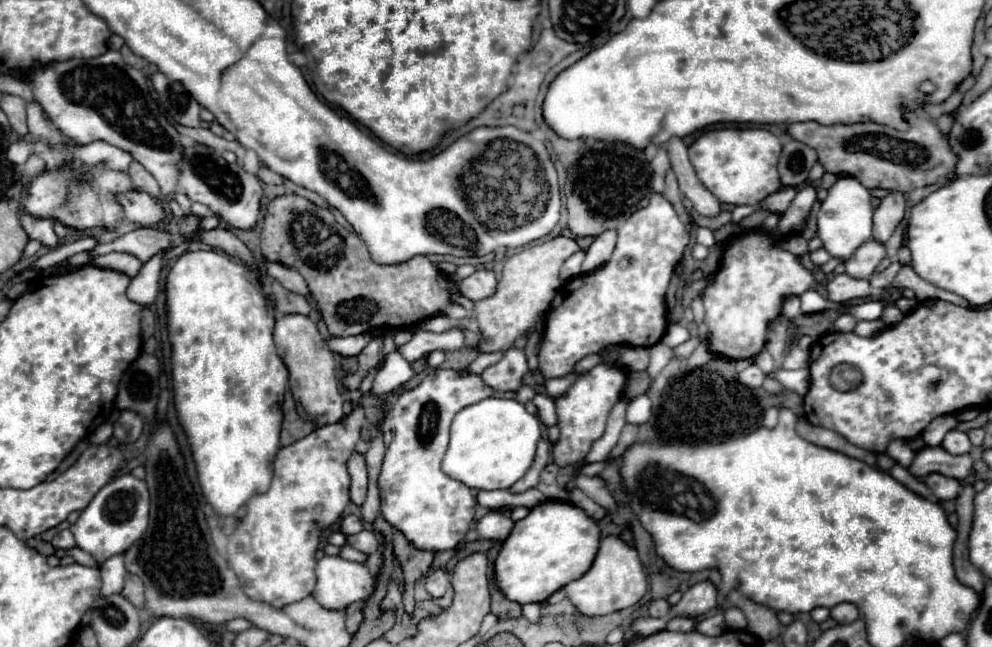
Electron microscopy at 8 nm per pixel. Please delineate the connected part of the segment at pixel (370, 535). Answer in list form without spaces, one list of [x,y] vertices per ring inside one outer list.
[[[363,529],[361,533],[351,535],[351,537],[349,537],[349,543],[351,543],[351,547],[355,547],[355,549],[367,553],[367,555],[371,555],[371,553],[375,553],[375,551],[379,549],[381,539],[379,539],[379,535],[377,535],[375,531]]]

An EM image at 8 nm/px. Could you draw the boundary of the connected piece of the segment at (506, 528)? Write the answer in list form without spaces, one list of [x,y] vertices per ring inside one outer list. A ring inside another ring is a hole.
[[[487,513],[477,521],[477,533],[483,541],[505,541],[513,529],[513,521],[501,513]]]

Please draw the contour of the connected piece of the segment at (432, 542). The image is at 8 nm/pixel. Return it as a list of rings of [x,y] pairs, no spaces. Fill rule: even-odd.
[[[433,369],[417,387],[401,393],[393,405],[393,441],[385,453],[379,475],[381,513],[419,549],[455,549],[469,531],[475,515],[475,497],[467,485],[443,473],[441,459],[449,443],[453,417],[463,407],[491,395],[515,399],[517,391],[491,391],[481,375],[475,373]]]

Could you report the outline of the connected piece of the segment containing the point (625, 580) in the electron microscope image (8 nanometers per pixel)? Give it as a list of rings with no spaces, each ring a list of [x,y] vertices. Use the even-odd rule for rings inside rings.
[[[607,535],[601,541],[599,553],[591,565],[591,569],[581,577],[565,585],[567,597],[573,607],[585,617],[601,617],[613,611],[621,611],[633,607],[647,593],[647,575],[643,571],[639,553],[635,547],[629,547],[619,535]]]

